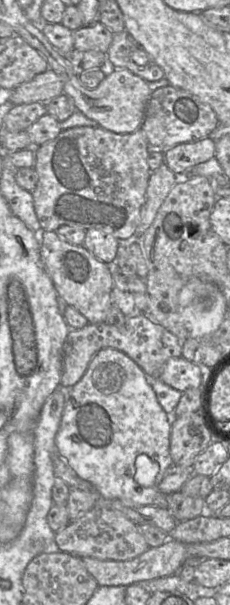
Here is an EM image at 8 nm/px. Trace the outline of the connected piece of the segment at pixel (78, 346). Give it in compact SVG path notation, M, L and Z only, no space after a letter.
M136 312L126 317L122 326L108 323L88 323L81 329L71 329L64 344L63 370L60 385L70 389L85 374L92 358L103 348L114 348L125 353L145 372L149 378L159 378L164 364L173 357L180 357L182 341L148 315Z

